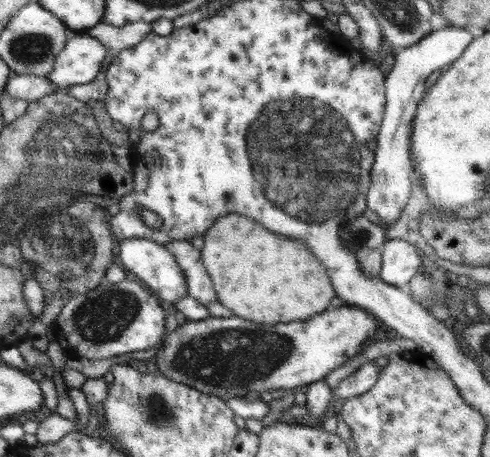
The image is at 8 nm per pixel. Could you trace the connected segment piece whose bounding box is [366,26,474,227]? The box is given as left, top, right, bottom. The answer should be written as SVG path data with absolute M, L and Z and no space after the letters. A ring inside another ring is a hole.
M445 26L432 31L419 40L414 46L399 49L391 64L385 69L385 111L375 138L378 147L374 165L370 170L370 187L366 198L366 206L384 222L383 226L391 225L401 216L408 201L414 174L411 161L411 132L417 106L423 97L424 81L435 70L443 70L452 61L462 56L464 49L474 40L465 27Z

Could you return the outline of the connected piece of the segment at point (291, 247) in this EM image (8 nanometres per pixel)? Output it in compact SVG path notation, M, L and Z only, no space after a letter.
M240 214L222 216L215 220L203 237L201 261L214 282L218 303L230 308L236 316L268 324L303 321L326 311L336 296L325 266L312 256L312 249L298 240L288 240L266 230L254 219Z

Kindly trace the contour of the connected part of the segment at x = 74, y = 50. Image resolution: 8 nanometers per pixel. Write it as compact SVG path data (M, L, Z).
M80 33L70 35L47 74L48 80L57 88L92 82L111 54L96 37Z

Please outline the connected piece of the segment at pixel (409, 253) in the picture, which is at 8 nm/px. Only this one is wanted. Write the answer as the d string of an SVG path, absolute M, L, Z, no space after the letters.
M390 240L381 249L379 277L388 284L403 288L422 265L418 248L406 240Z

